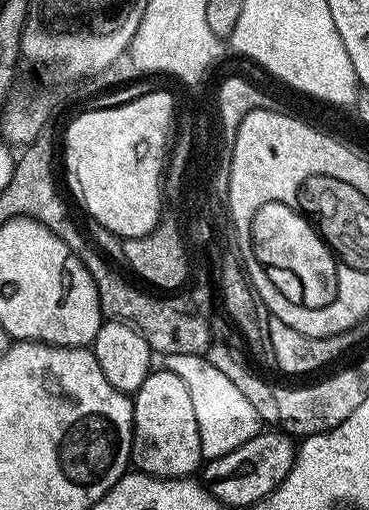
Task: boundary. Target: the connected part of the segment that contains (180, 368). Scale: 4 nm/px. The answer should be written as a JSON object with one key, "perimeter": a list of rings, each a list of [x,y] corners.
{"perimeter":[[[201,353],[154,354],[152,366],[154,370],[167,370],[184,380],[188,397],[192,400],[192,409],[196,412],[196,428],[200,432],[203,459],[224,456],[260,433],[256,408],[252,408],[252,403],[240,393],[236,384],[232,384],[232,380],[228,380],[228,376],[212,368],[212,364]]]}

